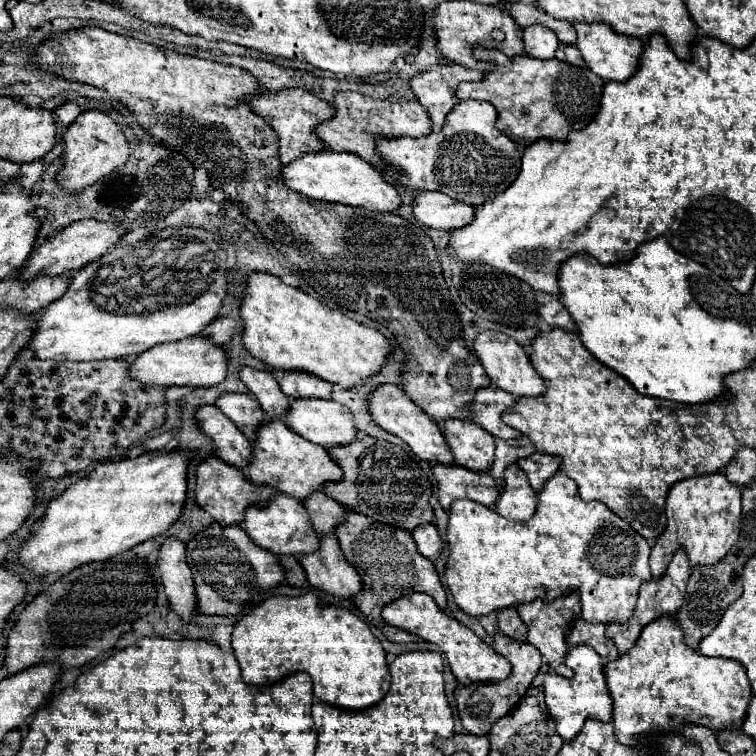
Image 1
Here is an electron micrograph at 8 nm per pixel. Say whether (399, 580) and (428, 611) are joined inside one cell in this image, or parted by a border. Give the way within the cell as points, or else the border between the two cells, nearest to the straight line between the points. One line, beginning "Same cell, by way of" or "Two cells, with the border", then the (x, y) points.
Two cells, with the border (413, 634), (404, 629), (389, 625), (381, 615), (383, 607), (388, 606), (395, 599), (421, 592), (433, 597), (435, 603), (445, 611)

